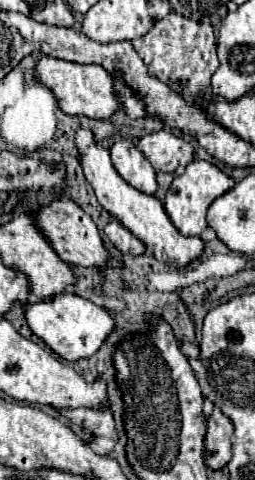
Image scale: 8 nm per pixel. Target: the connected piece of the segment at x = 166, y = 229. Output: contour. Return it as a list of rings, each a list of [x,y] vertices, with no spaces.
[[[80,127],[76,133],[74,133],[74,143],[78,147],[78,153],[80,153],[80,163],[82,163],[82,169],[84,169],[84,177],[86,181],[92,185],[96,197],[98,197],[98,203],[112,215],[116,217],[128,231],[132,231],[138,239],[142,239],[148,247],[148,251],[158,259],[158,261],[164,261],[168,263],[170,267],[184,267],[188,265],[192,259],[196,259],[202,249],[204,249],[204,243],[200,237],[186,237],[182,235],[174,223],[170,221],[164,205],[152,197],[152,195],[146,195],[138,189],[134,189],[132,185],[128,185],[120,175],[118,171],[114,169],[112,161],[110,161],[110,151],[102,145],[96,143],[94,139],[94,133],[90,129],[84,129]]]

